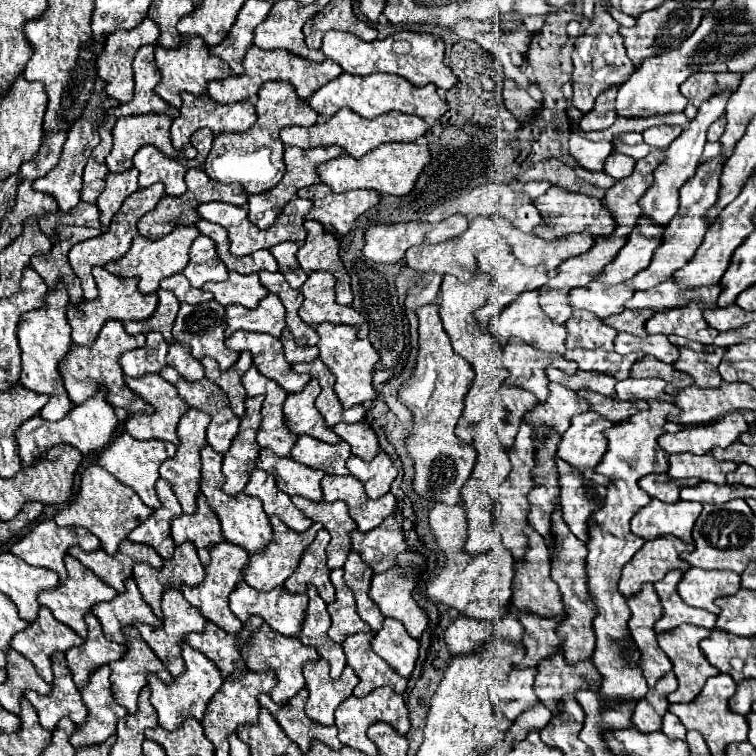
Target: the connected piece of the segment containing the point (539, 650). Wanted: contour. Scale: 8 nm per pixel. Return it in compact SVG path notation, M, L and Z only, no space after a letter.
M518 612L518 620L524 626L524 638L522 644L526 648L526 658L530 658L532 662L538 662L542 658L548 658L556 652L556 646L560 646L562 642L556 642L556 624L562 618L542 618L542 616L534 616L532 612Z

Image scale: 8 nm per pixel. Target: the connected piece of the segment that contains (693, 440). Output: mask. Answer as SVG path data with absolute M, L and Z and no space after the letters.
M726 414L714 424L698 426L698 428L684 428L676 434L664 434L658 438L658 444L668 454L692 452L692 454L708 454L712 448L720 446L726 448L734 440L738 440L748 430L748 424L742 414Z

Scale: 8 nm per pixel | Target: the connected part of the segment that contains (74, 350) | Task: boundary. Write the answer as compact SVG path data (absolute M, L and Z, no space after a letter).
M110 320L110 322L104 324L104 328L100 330L96 342L90 348L72 346L70 352L68 352L68 356L60 364L64 388L66 388L72 404L82 404L88 396L92 396L92 392L104 388L106 390L106 400L114 408L122 408L128 416L140 414L140 412L150 414L152 412L152 406L146 404L144 400L140 400L138 396L134 396L134 392L126 386L122 366L118 364L118 356L122 356L122 352L130 352L134 348L140 348L142 344L146 344L146 336L144 334L130 336L130 334L124 332L124 326L118 320Z

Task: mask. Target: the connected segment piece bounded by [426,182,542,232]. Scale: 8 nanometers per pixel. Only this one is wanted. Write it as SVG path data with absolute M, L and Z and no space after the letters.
M494 182L494 184L484 184L484 186L480 186L480 188L474 188L474 190L468 192L466 196L460 196L460 198L456 198L456 200L450 200L450 202L446 202L446 204L434 208L434 210L428 214L426 220L428 220L428 222L442 222L442 220L446 220L446 218L452 216L452 214L464 214L464 216L468 216L468 220L472 220L474 216L494 216L494 214L498 214L498 216L510 220L510 222L512 222L518 230L522 230L522 232L534 232L534 228L542 222L540 212L534 208L532 200L530 200L526 194L522 194L522 192L512 192L512 190L508 190L508 186L502 186L502 184L498 184L498 182Z

